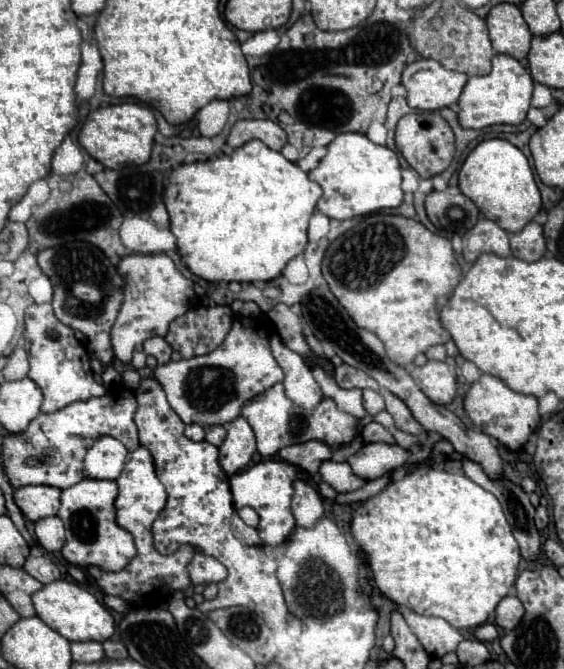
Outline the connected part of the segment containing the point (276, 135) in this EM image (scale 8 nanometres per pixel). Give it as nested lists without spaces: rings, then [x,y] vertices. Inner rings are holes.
[[[238,120],[228,136],[232,148],[240,148],[250,140],[262,140],[272,150],[282,150],[288,142],[286,132],[272,120]]]

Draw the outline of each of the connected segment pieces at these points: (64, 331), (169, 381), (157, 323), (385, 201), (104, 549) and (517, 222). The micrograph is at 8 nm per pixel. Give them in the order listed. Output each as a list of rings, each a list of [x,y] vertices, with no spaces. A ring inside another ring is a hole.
[[[32,304],[26,308],[26,350],[30,360],[28,378],[34,380],[44,394],[42,410],[56,412],[72,402],[88,400],[92,396],[104,396],[106,388],[98,384],[88,366],[88,352],[76,340],[74,330],[64,326],[52,312],[52,304]],[[48,330],[54,330],[58,338],[48,336]]]
[[[238,316],[220,348],[190,360],[182,358],[178,362],[156,366],[154,376],[162,384],[170,406],[184,424],[212,426],[236,420],[240,416],[240,408],[276,382],[282,382],[284,372],[270,352],[266,328],[252,318]]]
[[[168,254],[124,256],[118,264],[118,272],[128,282],[126,288],[130,288],[130,284],[136,286],[136,294],[128,292],[128,296],[124,296],[124,304],[112,328],[114,356],[122,362],[130,362],[136,344],[142,344],[152,336],[164,336],[168,332],[168,324],[188,311],[190,300],[196,300],[197,294],[193,281],[178,272]]]
[[[360,132],[338,134],[328,144],[328,152],[322,162],[308,172],[308,176],[324,190],[322,198],[318,200],[318,210],[336,220],[348,220],[382,208],[398,208],[402,204],[402,176],[396,152],[370,142],[366,134]]]
[[[84,478],[78,484],[62,492],[62,506],[58,518],[66,526],[66,546],[62,556],[76,566],[98,566],[104,572],[118,572],[128,566],[136,556],[136,544],[128,530],[116,524],[114,500],[118,494],[118,484],[114,480],[90,480]]]
[[[492,138],[480,142],[462,164],[458,186],[462,194],[480,208],[482,215],[496,220],[506,232],[520,232],[541,210],[541,195],[534,182],[528,158],[508,140]],[[504,188],[508,188],[510,192],[506,192]]]

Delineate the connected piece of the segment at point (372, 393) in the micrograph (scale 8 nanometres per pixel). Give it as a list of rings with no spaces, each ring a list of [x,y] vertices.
[[[366,388],[362,400],[364,400],[364,408],[366,408],[366,412],[368,412],[370,416],[378,414],[380,410],[384,410],[384,398],[382,398],[380,392],[376,392],[376,390]]]

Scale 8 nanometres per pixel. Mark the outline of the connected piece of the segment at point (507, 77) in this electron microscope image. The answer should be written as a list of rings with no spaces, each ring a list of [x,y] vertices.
[[[496,54],[492,58],[492,70],[486,76],[470,76],[458,106],[458,120],[462,128],[486,128],[492,124],[520,124],[524,122],[528,110],[530,110],[530,98],[532,98],[534,82],[530,72],[512,56]]]

